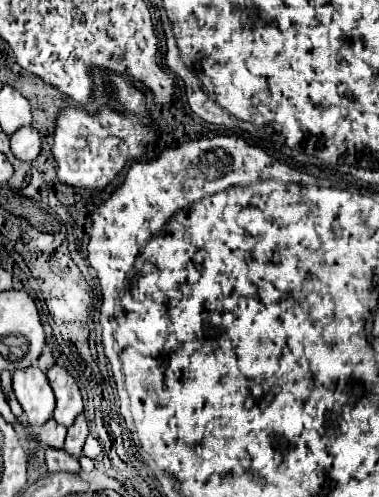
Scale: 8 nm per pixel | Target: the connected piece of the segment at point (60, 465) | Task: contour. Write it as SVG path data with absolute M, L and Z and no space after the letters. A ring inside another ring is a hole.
M45 448L45 462L49 470L79 470L79 458L59 448Z

